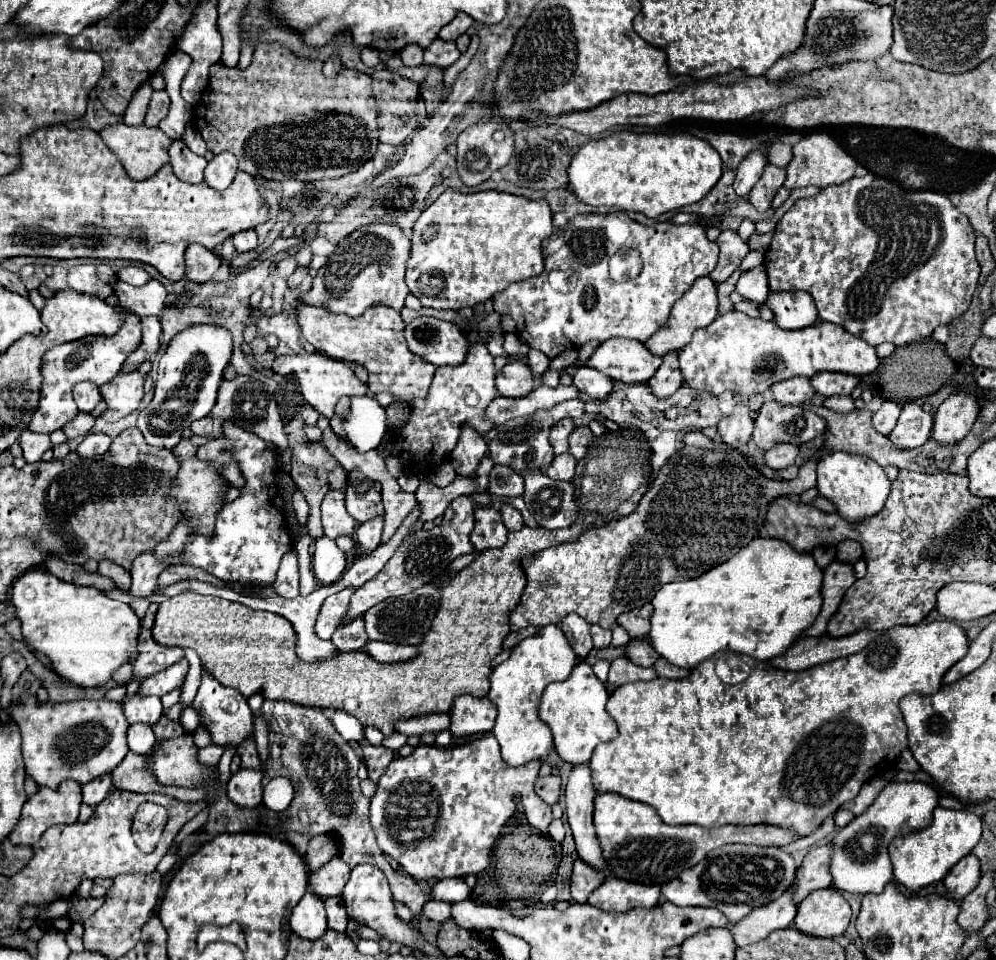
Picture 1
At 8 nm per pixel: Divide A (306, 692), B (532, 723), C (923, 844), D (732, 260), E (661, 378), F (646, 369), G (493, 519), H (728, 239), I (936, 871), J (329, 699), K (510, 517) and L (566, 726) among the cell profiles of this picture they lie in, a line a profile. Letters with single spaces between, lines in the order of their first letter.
A J
B
C I
D H
E
F
G
K
L

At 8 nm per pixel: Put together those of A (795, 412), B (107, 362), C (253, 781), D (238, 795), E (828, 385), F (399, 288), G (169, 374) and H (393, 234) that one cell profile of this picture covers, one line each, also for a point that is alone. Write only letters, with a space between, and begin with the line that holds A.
A
B
C D
E
F H
G

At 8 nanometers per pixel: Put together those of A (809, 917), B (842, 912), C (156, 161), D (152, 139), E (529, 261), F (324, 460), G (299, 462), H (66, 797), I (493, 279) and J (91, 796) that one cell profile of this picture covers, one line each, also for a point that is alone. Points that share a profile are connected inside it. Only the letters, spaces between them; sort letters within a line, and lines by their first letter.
A B
C D
E I
F G
H
J

